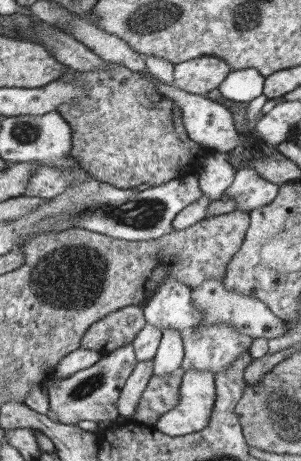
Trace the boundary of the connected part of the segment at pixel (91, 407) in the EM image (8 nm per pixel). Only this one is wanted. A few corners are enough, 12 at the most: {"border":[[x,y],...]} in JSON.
{"border":[[117,345],[65,379],[49,378],[47,417],[107,422],[136,365]]}

